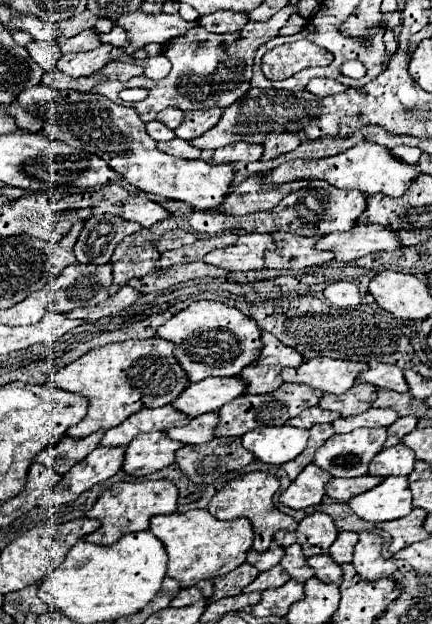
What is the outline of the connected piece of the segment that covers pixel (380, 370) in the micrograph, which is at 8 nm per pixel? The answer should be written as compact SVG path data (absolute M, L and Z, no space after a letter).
M369 362L369 368L361 374L357 374L357 382L367 382L377 388L387 388L395 392L407 392L407 382L403 378L403 372L389 363Z

